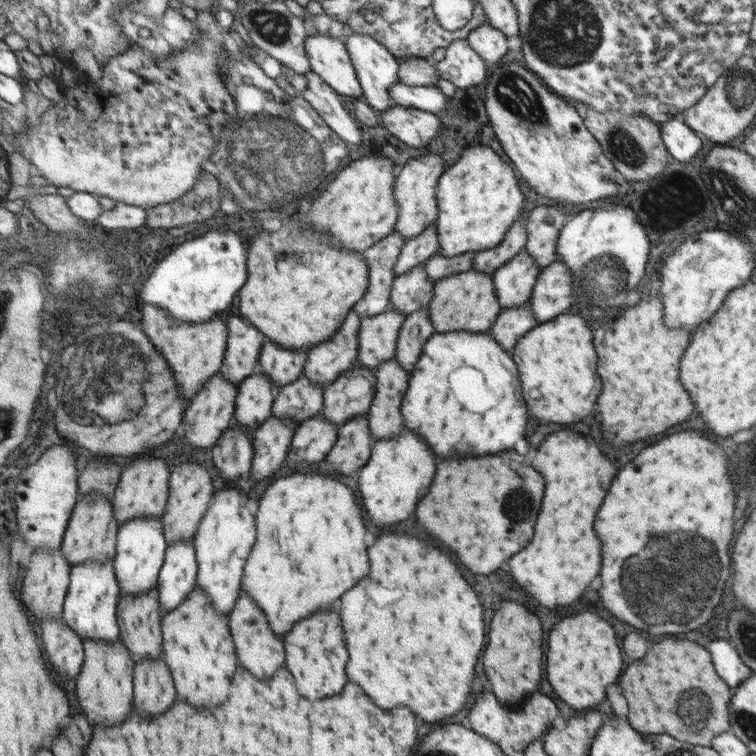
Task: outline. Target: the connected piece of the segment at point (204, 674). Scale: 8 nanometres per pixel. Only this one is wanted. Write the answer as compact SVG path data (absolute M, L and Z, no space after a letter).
M196 586L180 607L164 615L163 628L166 658L174 670L182 698L198 704L198 708L222 704L228 698L230 680L238 666L230 636L229 616L217 611L209 594Z

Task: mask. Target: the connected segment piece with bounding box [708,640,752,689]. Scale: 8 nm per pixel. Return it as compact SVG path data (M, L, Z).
M714 640L708 648L714 652L714 664L718 664L718 672L726 676L726 684L730 684L730 688L736 689L752 674L752 670L740 660L730 642Z

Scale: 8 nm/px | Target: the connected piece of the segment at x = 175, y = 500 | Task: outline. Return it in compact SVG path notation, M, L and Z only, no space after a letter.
M186 459L185 463L178 465L173 470L170 506L162 516L170 547L179 540L194 538L197 528L209 508L208 504L211 503L210 500L213 500L212 494L214 494L212 476L210 476L204 463Z

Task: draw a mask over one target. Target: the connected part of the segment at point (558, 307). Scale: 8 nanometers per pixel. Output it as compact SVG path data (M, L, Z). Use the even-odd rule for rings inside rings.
M562 261L551 262L542 269L529 302L537 324L572 310L576 304L573 276Z

